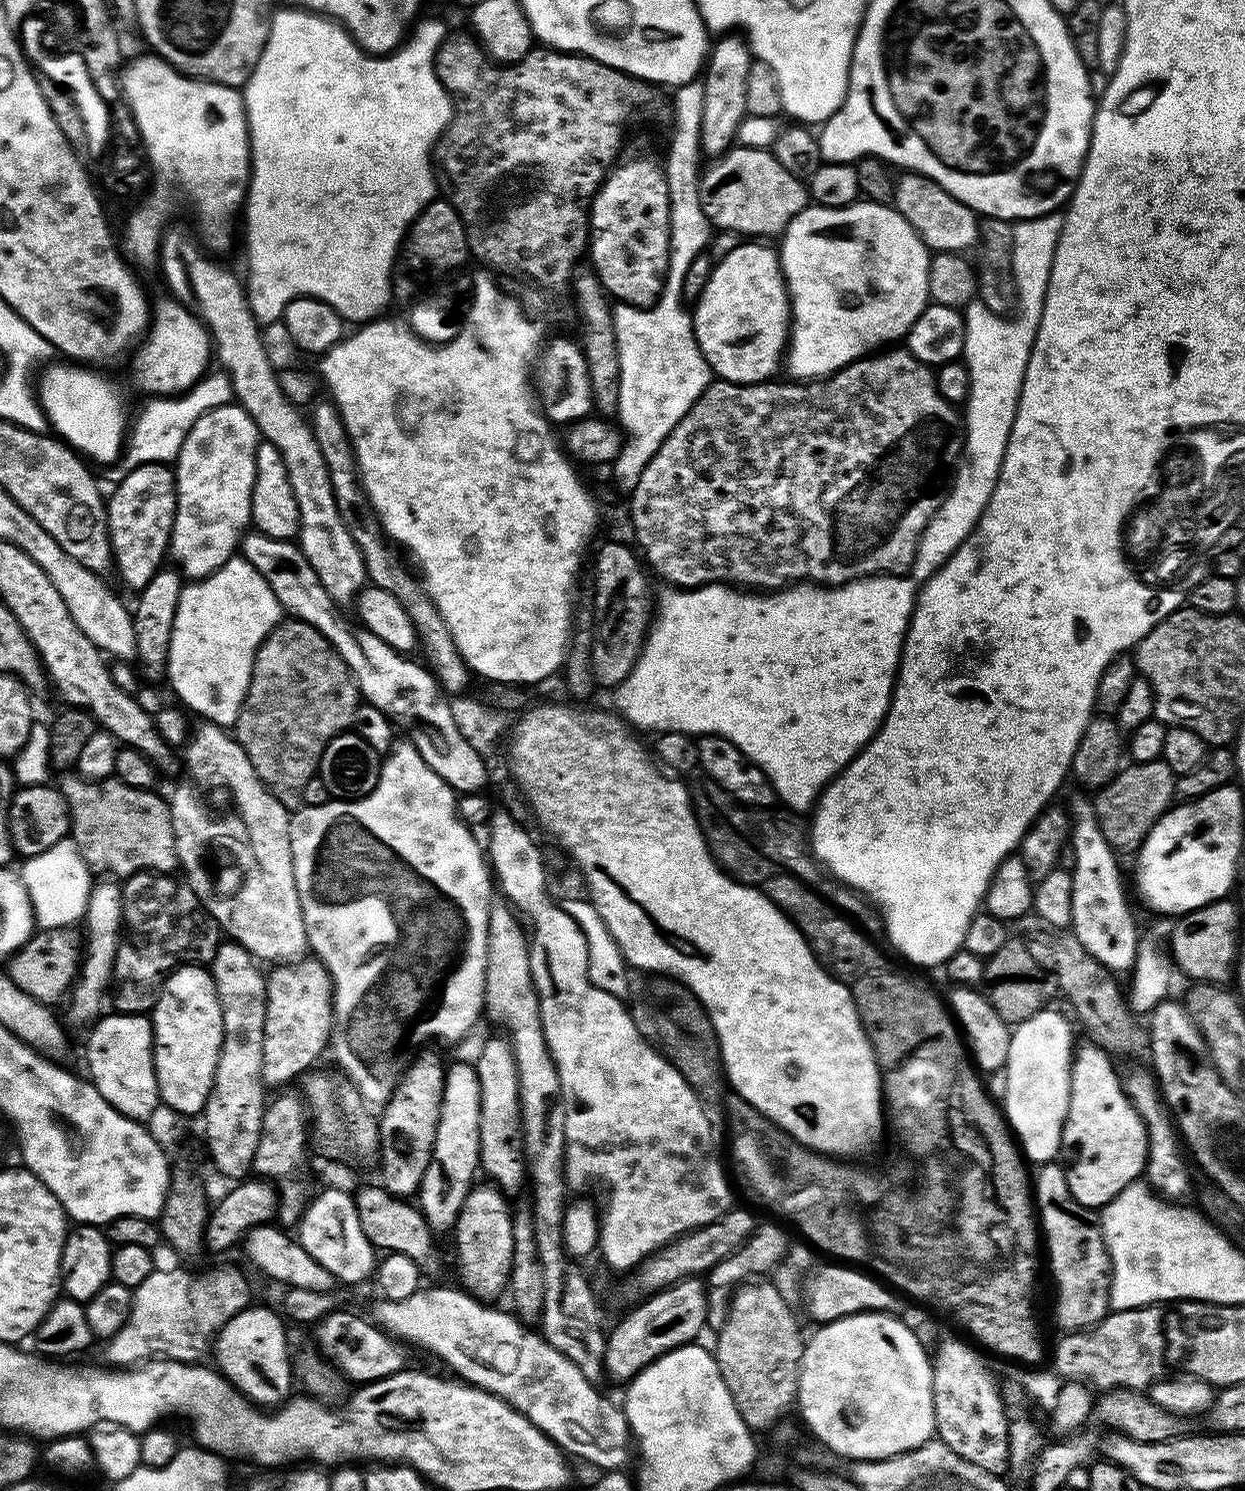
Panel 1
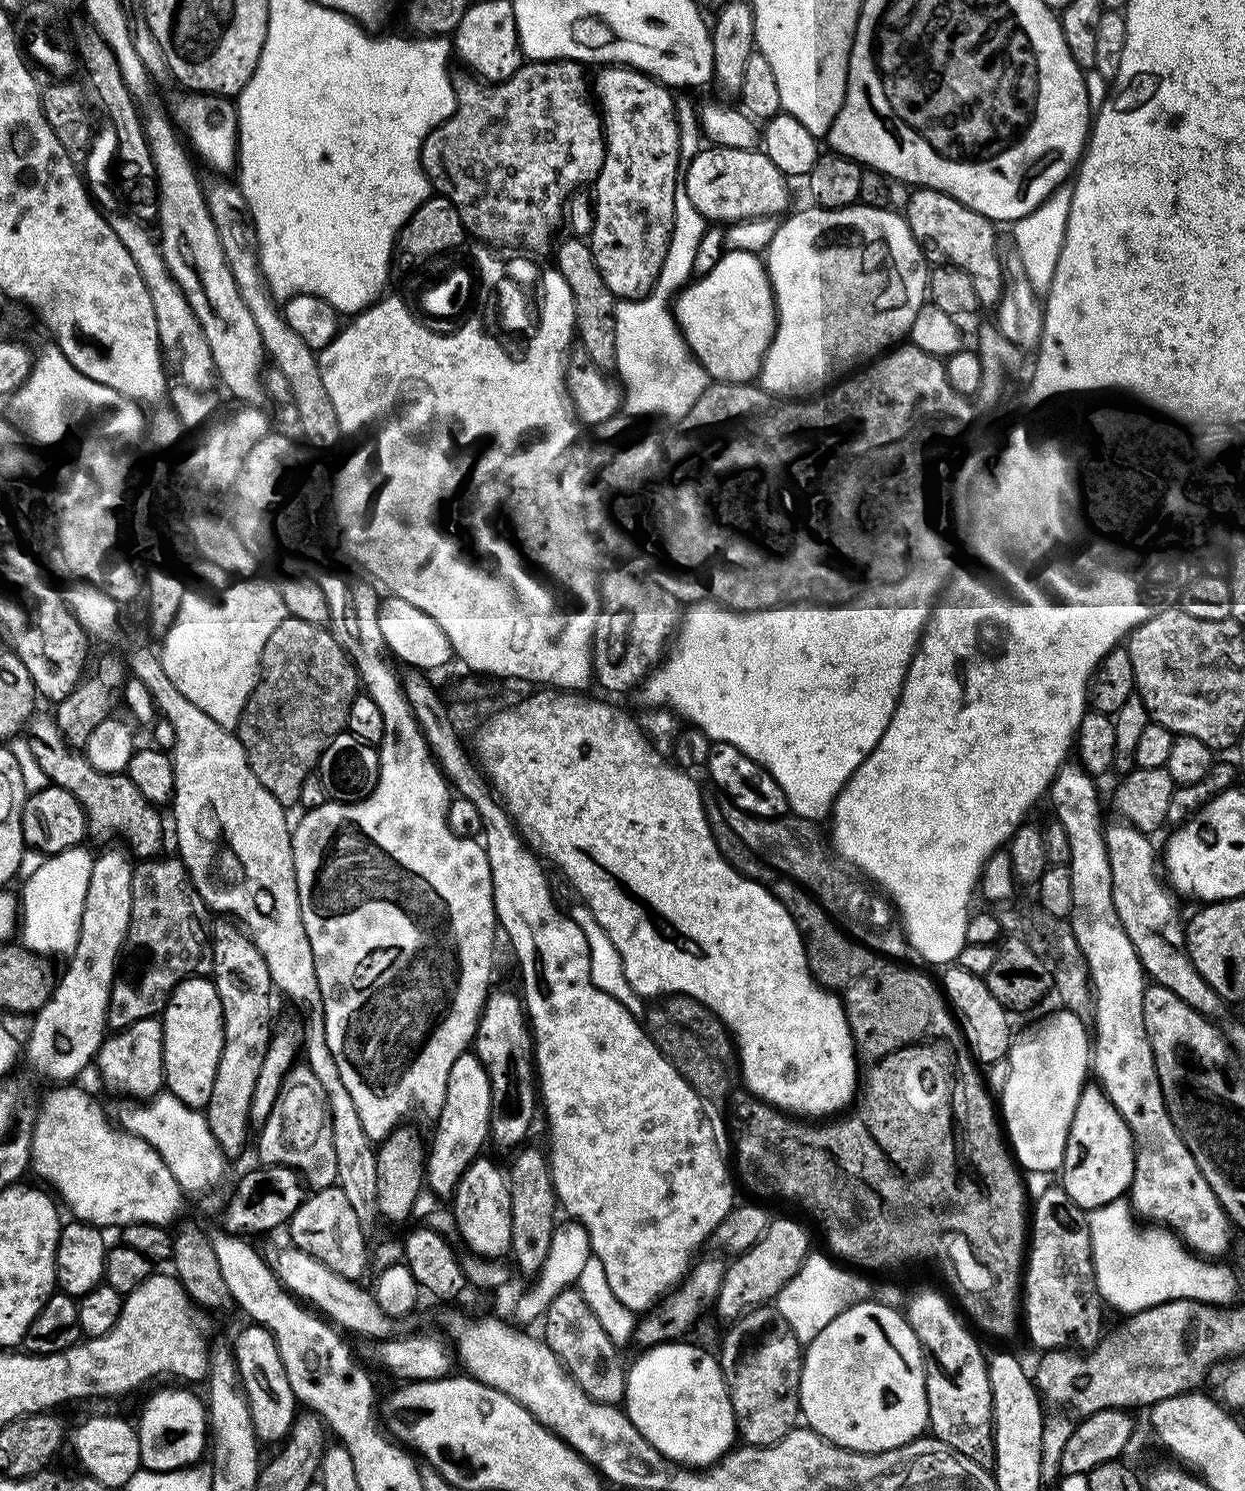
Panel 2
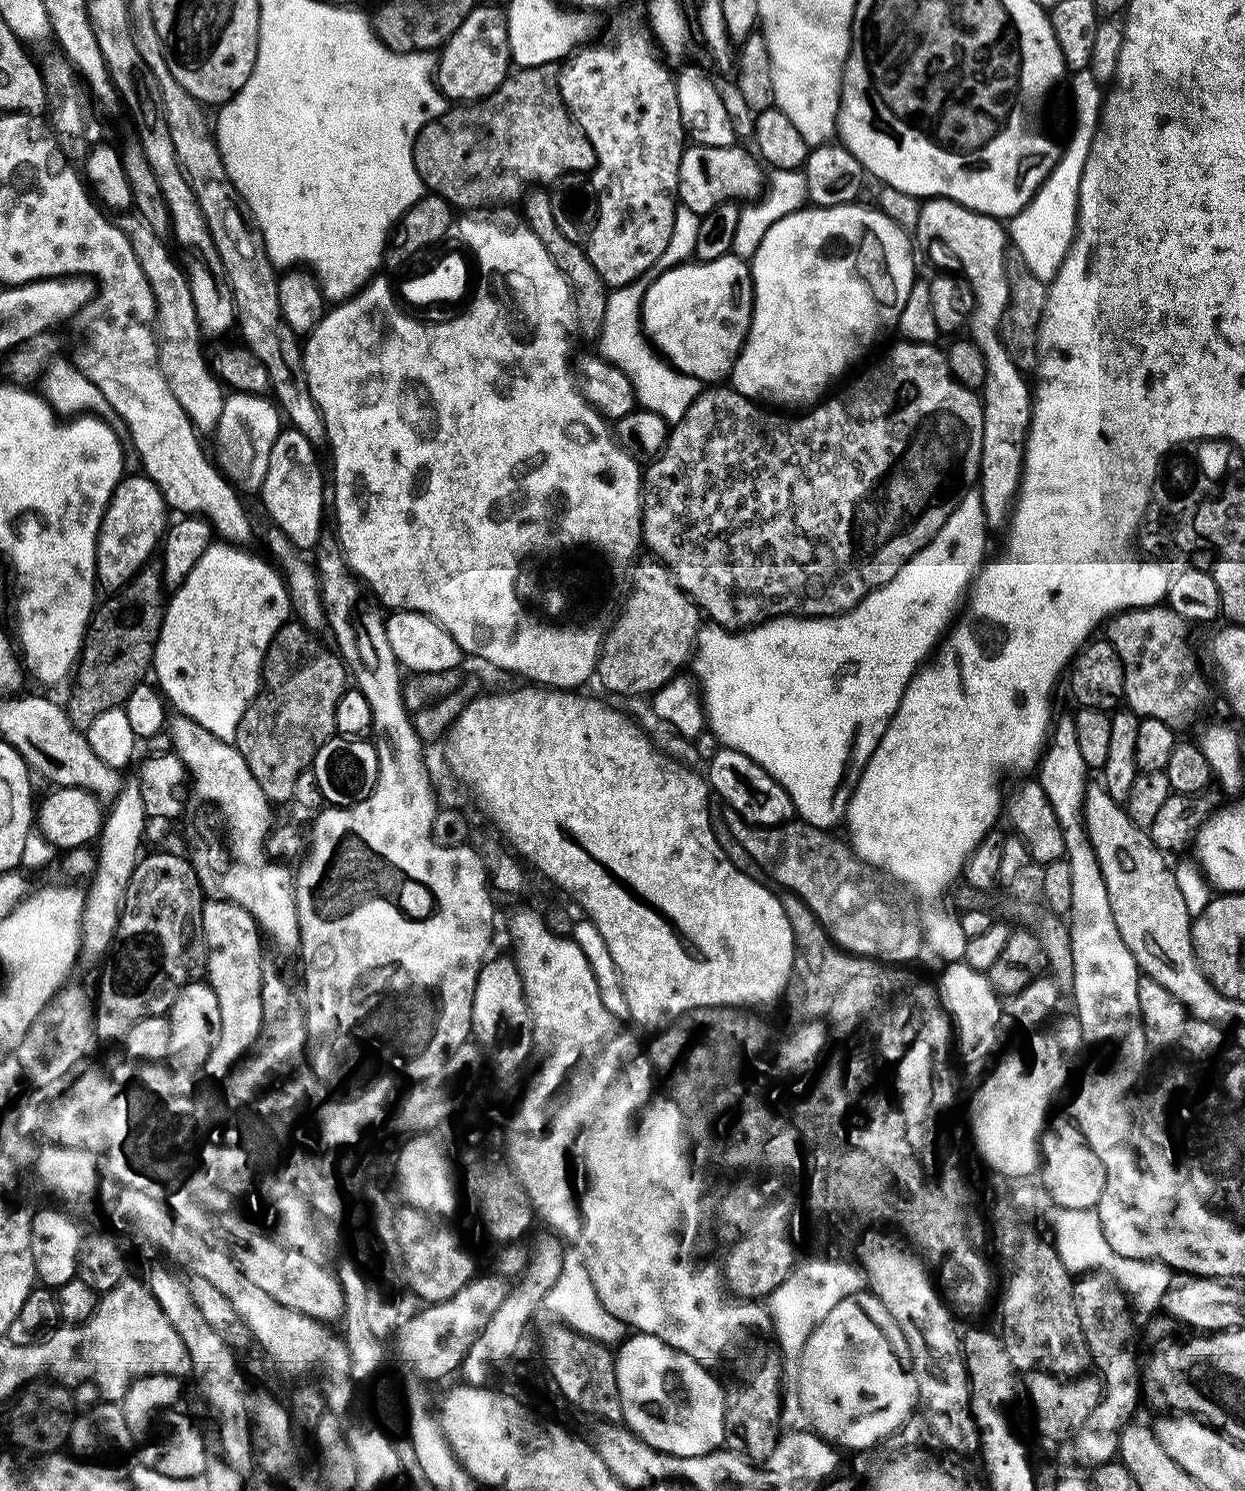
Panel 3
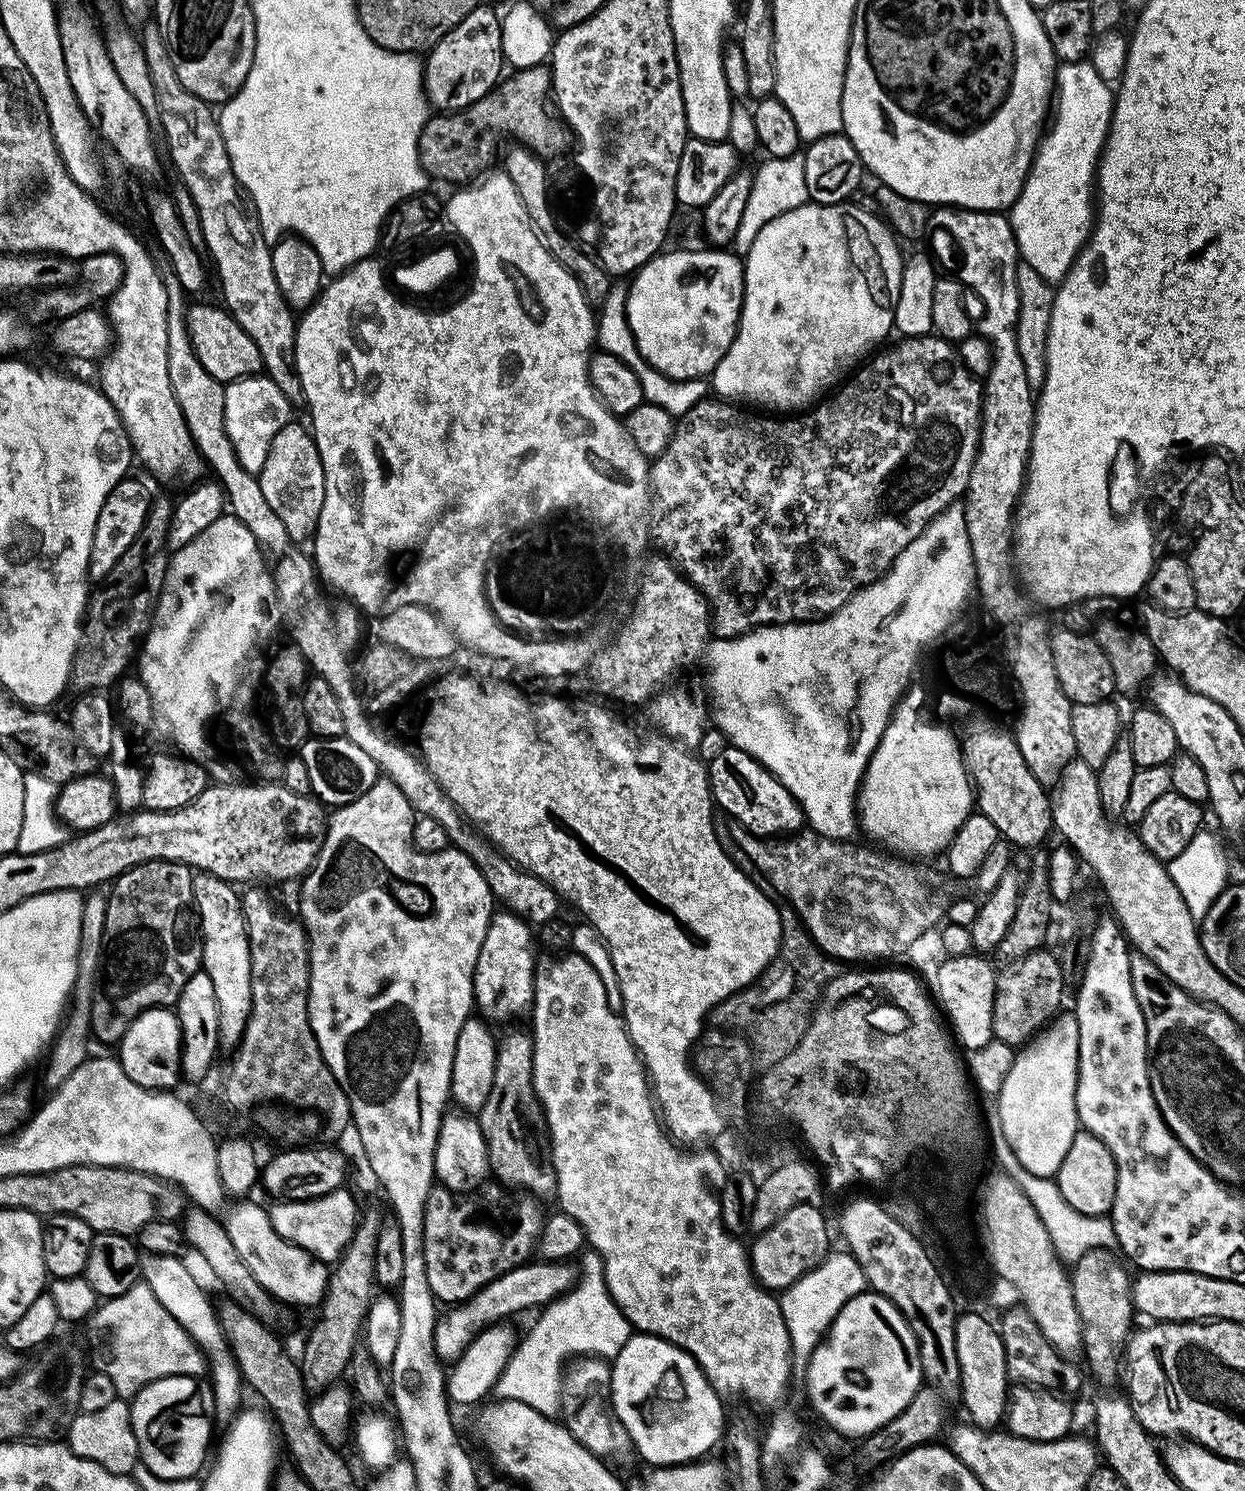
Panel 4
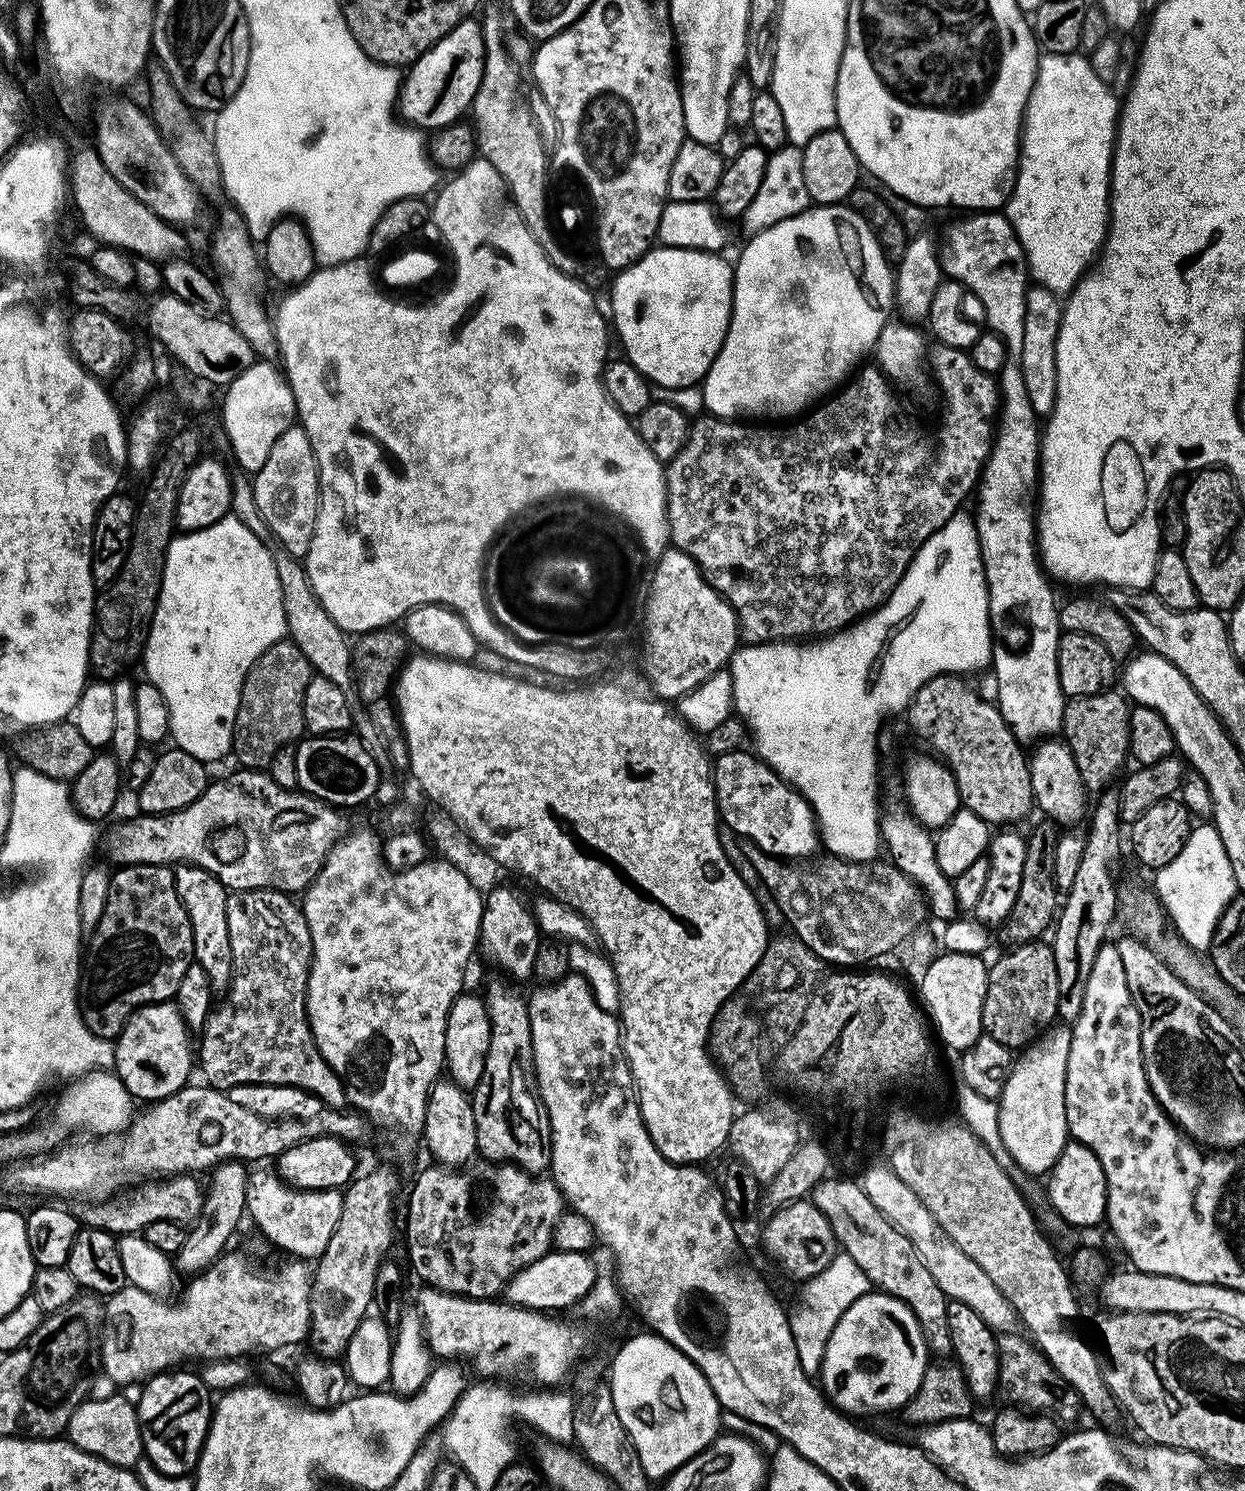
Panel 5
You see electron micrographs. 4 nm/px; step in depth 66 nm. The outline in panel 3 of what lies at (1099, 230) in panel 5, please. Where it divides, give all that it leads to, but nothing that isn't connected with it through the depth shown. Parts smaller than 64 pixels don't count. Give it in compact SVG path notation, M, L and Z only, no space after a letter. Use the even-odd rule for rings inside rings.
M1091 71L1075 73L1071 77L1072 96L1076 99L1076 125L1072 128L1072 137L1068 145L1063 145L1060 159L1052 167L1052 173L1042 182L1042 186L1034 194L1028 205L1011 217L1010 224L1016 227L1020 235L1018 249L1021 258L1029 271L1038 274L1045 281L1050 282L1058 274L1066 254L1070 250L1072 240L1076 236L1076 211L1080 205L1080 183L1086 166L1086 158L1090 154L1090 146L1096 137L1096 127L1100 124L1102 111L1102 84L1096 80Z

